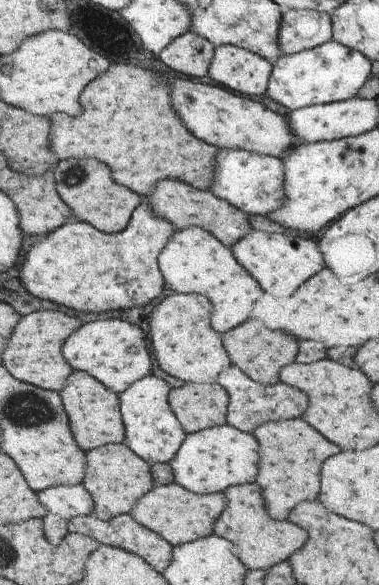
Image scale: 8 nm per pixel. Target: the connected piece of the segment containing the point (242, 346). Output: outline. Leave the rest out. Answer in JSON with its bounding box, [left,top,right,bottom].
[222,319,299,386]

